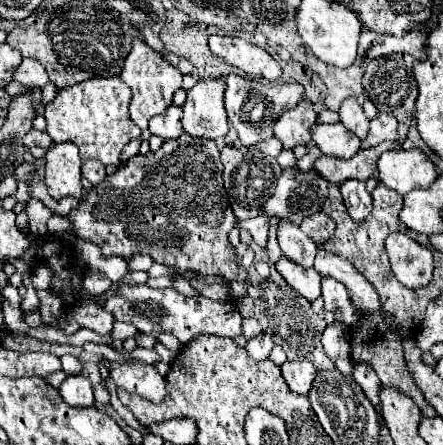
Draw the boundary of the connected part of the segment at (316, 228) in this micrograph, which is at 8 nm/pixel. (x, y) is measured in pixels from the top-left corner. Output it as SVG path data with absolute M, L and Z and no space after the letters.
M313 213L313 215L309 215L307 219L303 219L303 223L301 223L301 231L305 233L305 235L309 235L317 245L323 245L329 237L331 237L331 231L335 229L335 223L333 223L333 219L329 217L329 215L325 215L325 213Z

